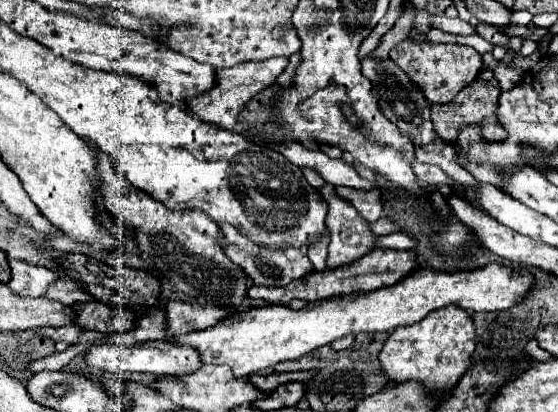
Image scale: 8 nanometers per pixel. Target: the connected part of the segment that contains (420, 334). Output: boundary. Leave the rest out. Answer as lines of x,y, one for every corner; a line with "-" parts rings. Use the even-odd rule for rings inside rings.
448,305
429,313
415,325
397,327
385,341
379,363
389,381
421,381
429,393
441,395
451,391
461,375
469,369
471,353
475,349
475,327
467,311

